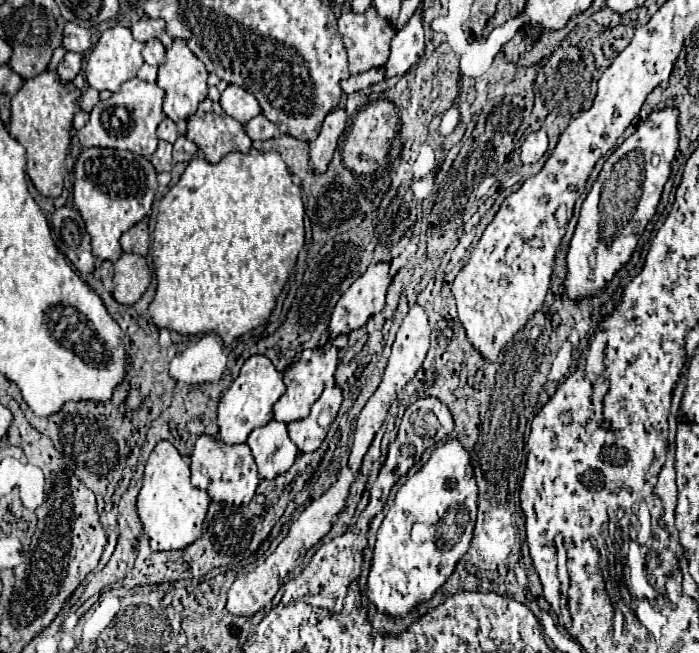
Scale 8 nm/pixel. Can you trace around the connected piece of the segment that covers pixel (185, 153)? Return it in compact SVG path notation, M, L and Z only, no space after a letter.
M178 136L178 140L174 142L174 162L188 162L196 156L198 146L194 142L190 142L186 136Z

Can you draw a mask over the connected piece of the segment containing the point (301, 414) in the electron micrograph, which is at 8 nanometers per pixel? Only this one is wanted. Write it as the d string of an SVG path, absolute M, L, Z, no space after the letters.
M328 346L324 352L320 348L312 348L312 350L302 350L294 356L292 364L284 370L286 392L278 398L278 402L272 408L272 418L276 422L290 424L290 422L302 420L310 414L310 408L312 408L314 400L318 400L318 396L322 394L326 384L334 382L334 372L336 372L336 364L338 364L336 354L338 354L338 350L334 346Z

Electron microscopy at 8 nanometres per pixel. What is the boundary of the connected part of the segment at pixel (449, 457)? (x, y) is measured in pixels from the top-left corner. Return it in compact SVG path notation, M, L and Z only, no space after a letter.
M458 440L436 448L428 462L398 490L378 534L368 572L368 598L378 612L404 618L450 578L466 554L476 520L478 486L470 456Z

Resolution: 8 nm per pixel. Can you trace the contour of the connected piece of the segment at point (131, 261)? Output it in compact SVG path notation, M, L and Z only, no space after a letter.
M122 254L114 262L114 298L118 304L134 304L150 284L150 270L142 256Z

